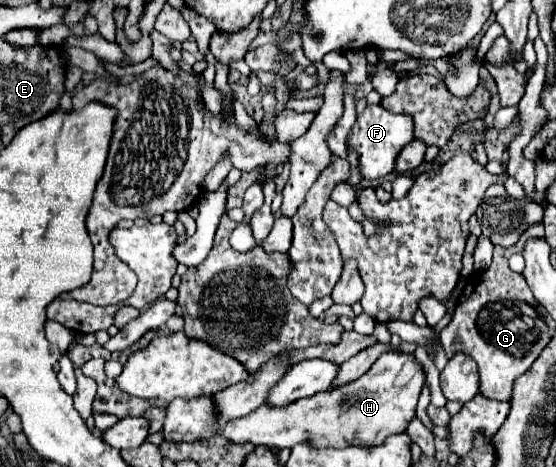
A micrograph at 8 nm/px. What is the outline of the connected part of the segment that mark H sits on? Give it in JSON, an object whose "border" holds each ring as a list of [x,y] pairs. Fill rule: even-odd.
{"border":[[[386,351],[376,359],[368,373],[358,377],[356,381],[340,387],[330,387],[322,393],[298,399],[284,407],[270,409],[268,405],[260,405],[246,419],[242,417],[228,421],[222,429],[222,435],[230,443],[252,443],[270,449],[292,449],[298,443],[310,443],[314,449],[324,449],[326,445],[374,447],[380,445],[386,437],[406,431],[408,423],[414,417],[424,381],[424,369],[414,361],[412,355]]]}

